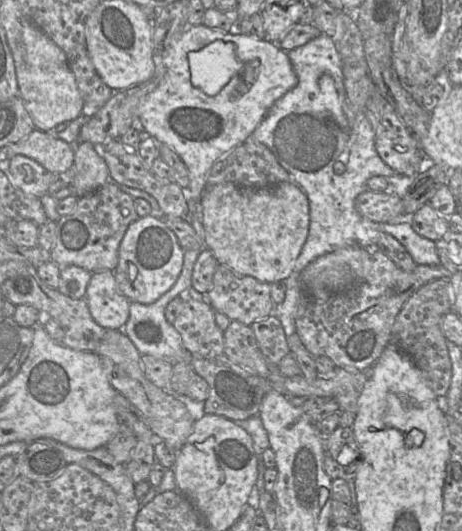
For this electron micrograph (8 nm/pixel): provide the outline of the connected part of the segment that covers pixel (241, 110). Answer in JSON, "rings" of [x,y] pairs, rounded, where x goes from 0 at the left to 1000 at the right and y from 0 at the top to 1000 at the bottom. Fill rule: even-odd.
{"rings":[[[444,47],[407,49],[385,60],[377,68],[377,77],[353,98],[355,145],[340,166],[312,185],[303,200],[301,232],[307,241],[338,262],[340,271],[355,271],[383,288],[407,318],[409,350],[398,356],[405,363],[407,403],[420,403],[426,388],[433,388],[448,331],[463,307],[541,260],[593,194],[636,166],[645,154],[621,98],[602,83],[580,73],[558,73],[541,64],[515,64],[506,56],[498,60],[457,55]],[[468,75],[506,81],[511,105],[528,121],[528,136],[550,136],[552,153],[530,175],[517,173],[517,164],[524,160],[522,139],[506,143],[474,177],[461,183],[413,158],[407,100],[431,96]]]}

